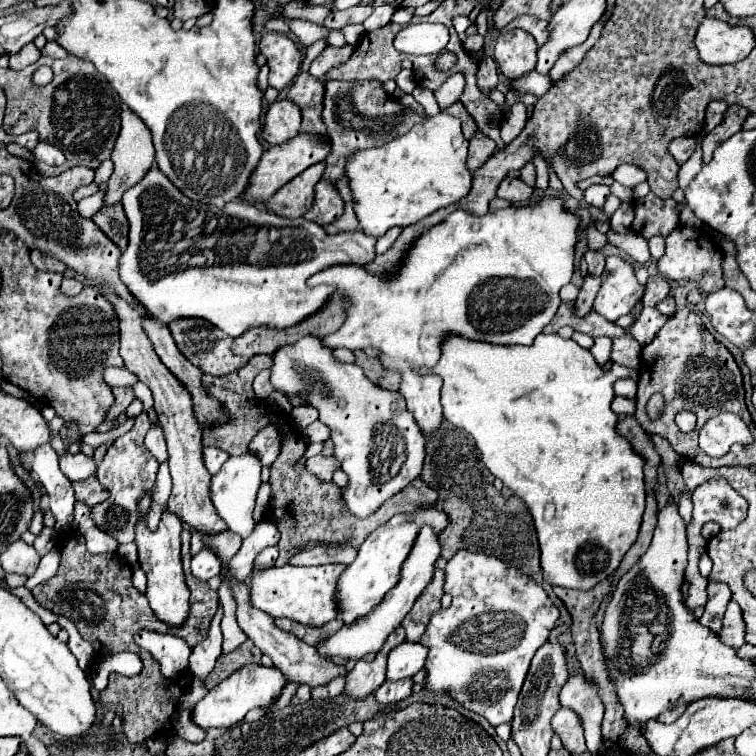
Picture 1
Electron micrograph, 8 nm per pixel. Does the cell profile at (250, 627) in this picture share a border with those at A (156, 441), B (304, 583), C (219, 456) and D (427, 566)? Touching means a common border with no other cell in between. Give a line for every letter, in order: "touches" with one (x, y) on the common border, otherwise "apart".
A: apart
B: touches (256, 606)
C: apart
D: touches (320, 654)

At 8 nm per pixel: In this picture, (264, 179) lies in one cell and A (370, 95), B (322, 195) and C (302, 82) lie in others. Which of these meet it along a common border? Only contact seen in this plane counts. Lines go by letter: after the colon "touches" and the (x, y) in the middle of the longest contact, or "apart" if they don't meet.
A: touches (329, 149)
B: apart
C: touches (313, 134)

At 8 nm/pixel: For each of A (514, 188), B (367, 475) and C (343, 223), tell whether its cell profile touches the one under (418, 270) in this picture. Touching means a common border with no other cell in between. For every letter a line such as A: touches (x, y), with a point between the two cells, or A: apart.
A: touches (525, 202)
B: touches (411, 412)
C: apart

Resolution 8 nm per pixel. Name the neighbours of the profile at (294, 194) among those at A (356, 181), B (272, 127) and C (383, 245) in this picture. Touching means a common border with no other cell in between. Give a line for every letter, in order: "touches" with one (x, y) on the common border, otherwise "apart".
A: apart
B: apart
C: apart

